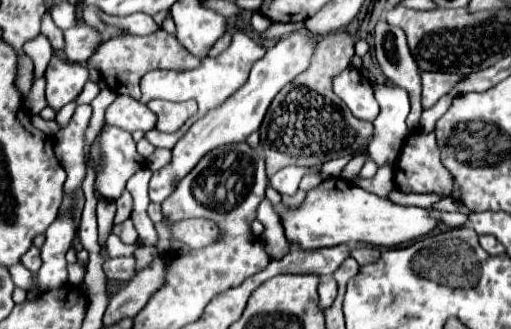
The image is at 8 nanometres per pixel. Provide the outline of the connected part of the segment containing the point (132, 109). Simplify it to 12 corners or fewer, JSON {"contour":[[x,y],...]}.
{"contour":[[116,95],[106,123],[150,131],[156,113],[130,95]]}

